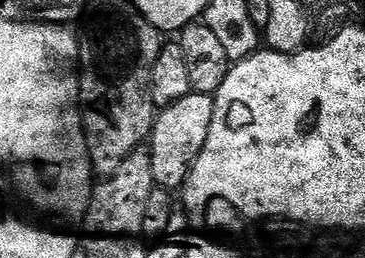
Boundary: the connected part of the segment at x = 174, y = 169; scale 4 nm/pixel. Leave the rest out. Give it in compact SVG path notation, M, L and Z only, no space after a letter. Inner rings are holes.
M193 93L182 97L182 101L174 101L174 105L159 108L153 118L152 134L146 147L156 186L170 192L183 188L198 153L202 153L206 145L206 137L210 137L210 121L214 121L214 98L211 95Z

